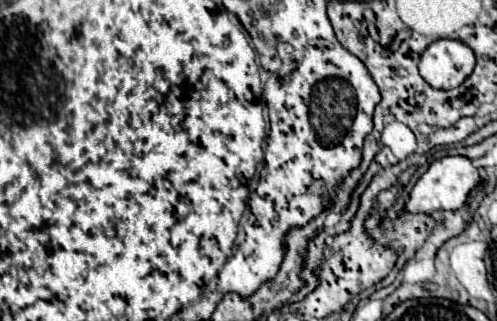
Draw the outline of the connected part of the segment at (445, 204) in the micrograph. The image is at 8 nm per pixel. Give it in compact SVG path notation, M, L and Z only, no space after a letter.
M455 155L455 157L441 157L435 159L429 169L419 177L415 183L409 203L405 207L405 213L429 213L429 211L445 211L445 209L459 209L467 201L473 187L481 183L477 167L471 163L471 159Z

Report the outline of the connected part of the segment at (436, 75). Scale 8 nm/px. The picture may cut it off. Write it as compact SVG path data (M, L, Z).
M437 39L419 59L419 73L433 89L455 89L473 69L475 55L459 39Z

